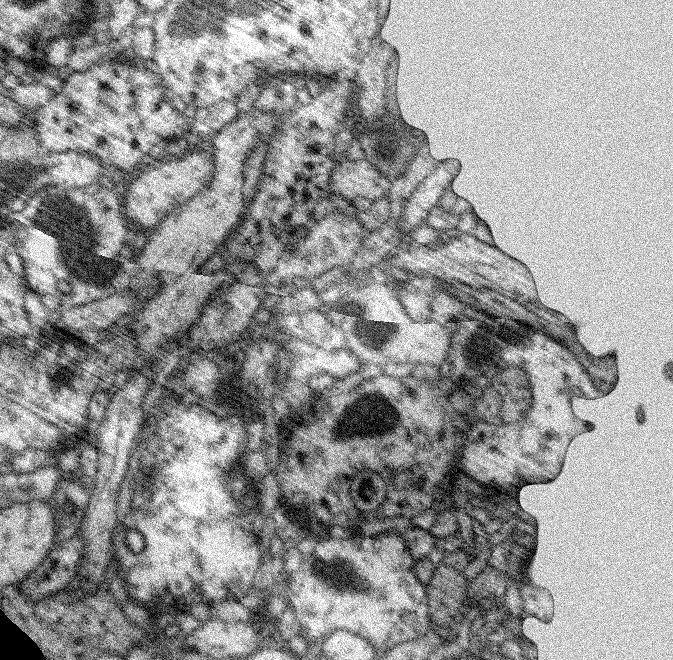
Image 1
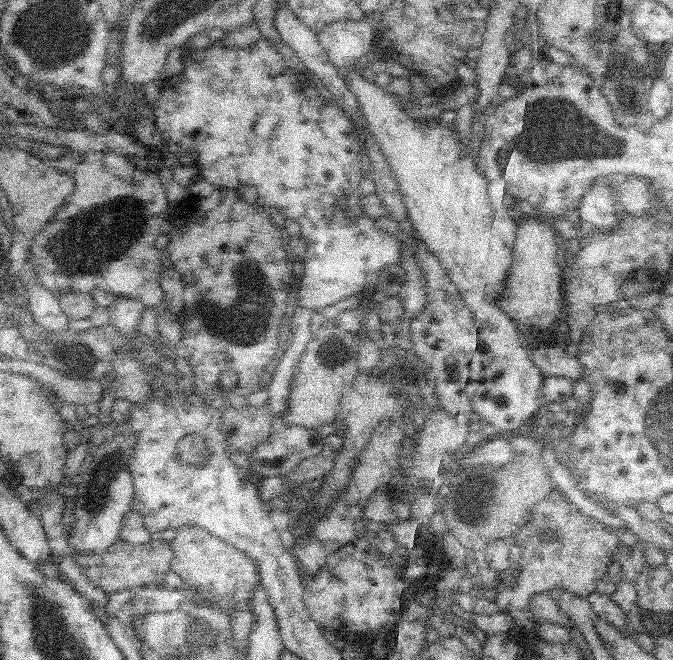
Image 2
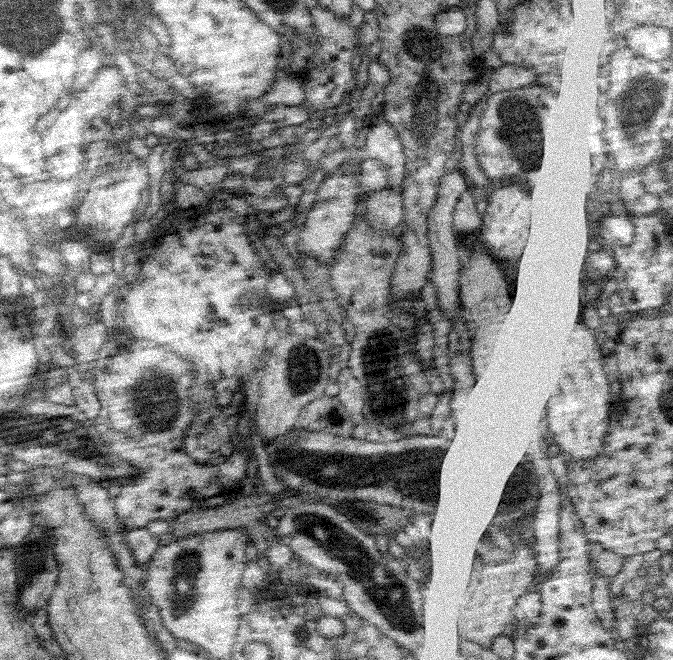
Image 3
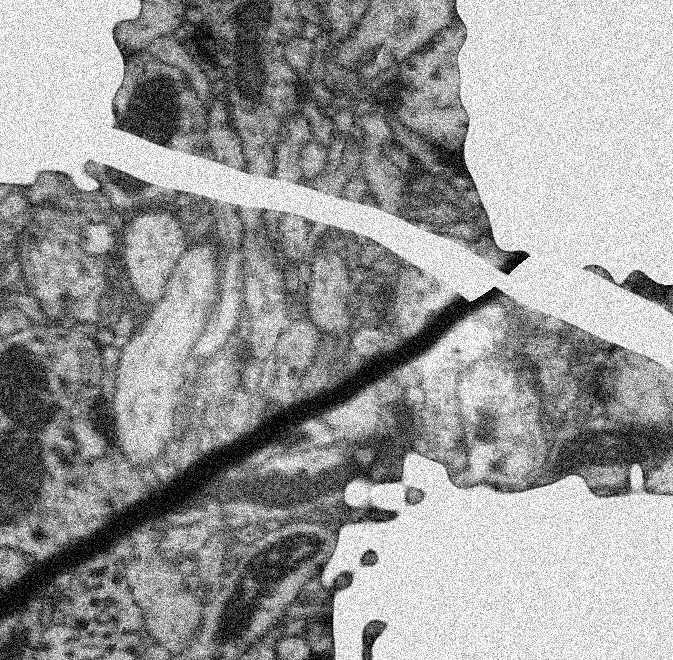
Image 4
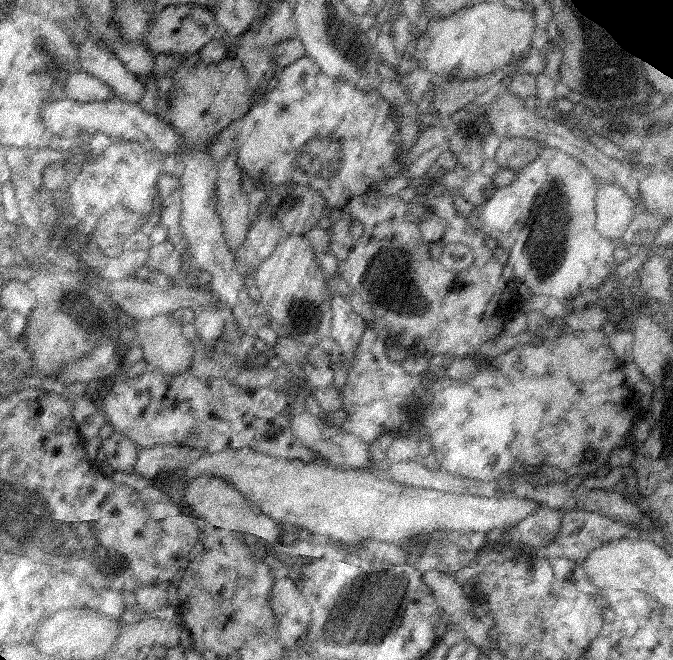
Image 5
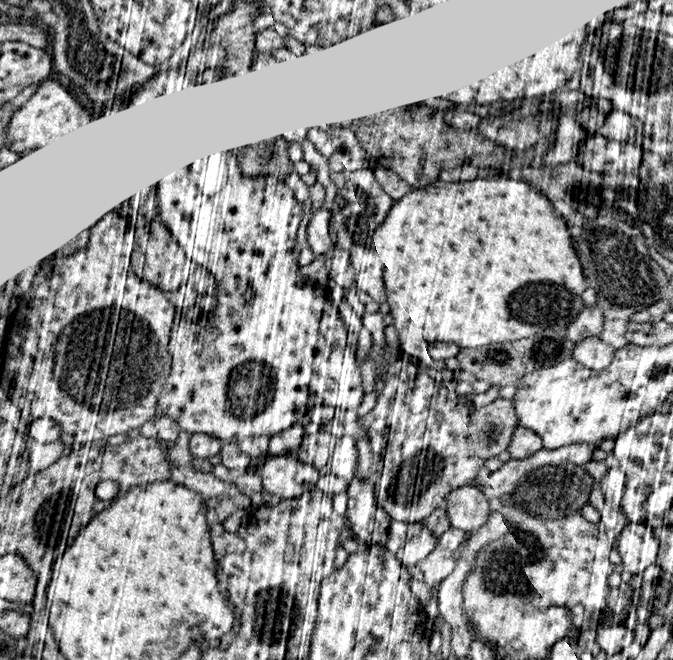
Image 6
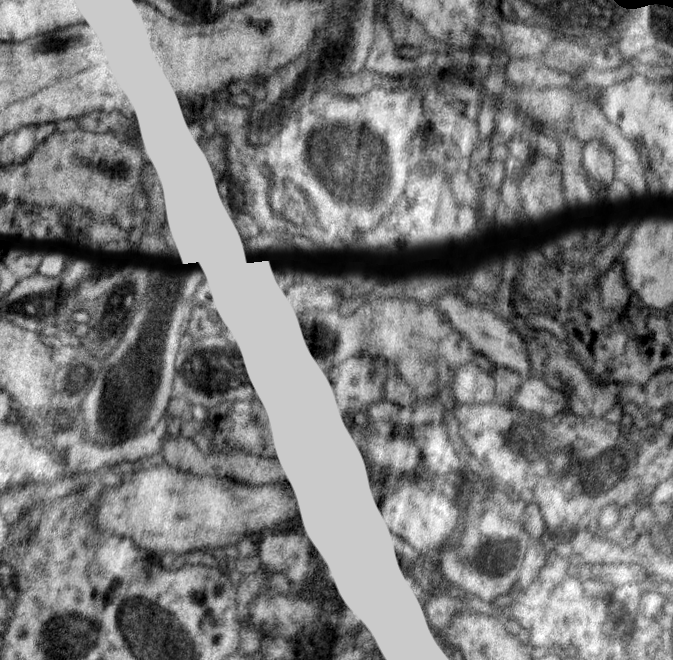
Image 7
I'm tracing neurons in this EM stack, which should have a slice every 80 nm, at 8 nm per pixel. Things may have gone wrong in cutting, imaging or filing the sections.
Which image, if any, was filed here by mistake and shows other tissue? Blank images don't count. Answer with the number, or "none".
6

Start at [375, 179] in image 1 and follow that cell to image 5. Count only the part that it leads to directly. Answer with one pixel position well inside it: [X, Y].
[160, 337]

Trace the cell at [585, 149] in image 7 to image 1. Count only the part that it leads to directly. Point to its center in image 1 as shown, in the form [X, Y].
[350, 651]

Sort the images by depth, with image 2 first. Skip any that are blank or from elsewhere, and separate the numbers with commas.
2, 5, 1, 4, 3, 7

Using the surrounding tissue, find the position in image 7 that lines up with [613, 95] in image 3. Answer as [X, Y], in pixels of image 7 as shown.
[503, 627]

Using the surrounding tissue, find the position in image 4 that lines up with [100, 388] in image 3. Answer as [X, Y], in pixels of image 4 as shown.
[542, 401]

